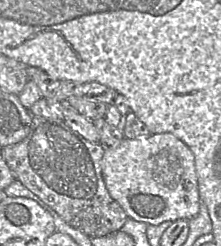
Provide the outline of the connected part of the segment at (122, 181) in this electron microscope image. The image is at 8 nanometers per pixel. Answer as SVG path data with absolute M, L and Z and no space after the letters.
M170 132L123 138L118 145L105 147L101 172L110 196L135 221L159 225L164 221L191 220L200 211L195 156Z

